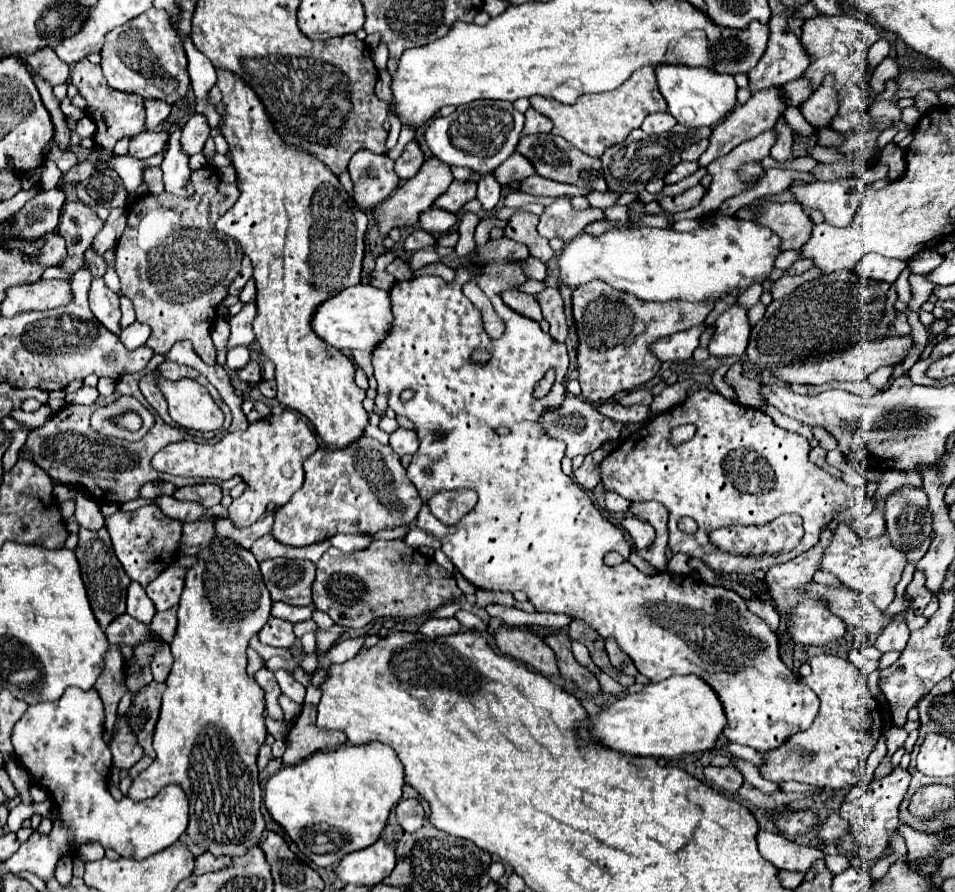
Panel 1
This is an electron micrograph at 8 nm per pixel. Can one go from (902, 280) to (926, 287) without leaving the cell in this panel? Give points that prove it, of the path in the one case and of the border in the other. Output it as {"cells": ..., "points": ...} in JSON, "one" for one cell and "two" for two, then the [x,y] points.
{"cells":"two","points":[[908,304],[913,298],[911,284],[909,283],[909,277],[912,274]]}

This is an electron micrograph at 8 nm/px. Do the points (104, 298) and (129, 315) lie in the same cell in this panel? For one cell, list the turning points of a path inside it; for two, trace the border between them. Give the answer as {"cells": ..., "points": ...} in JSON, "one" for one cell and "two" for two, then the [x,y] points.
{"cells":"two","points":[[120,297],[120,310],[122,313],[122,317],[120,320],[120,328],[122,330]]}

